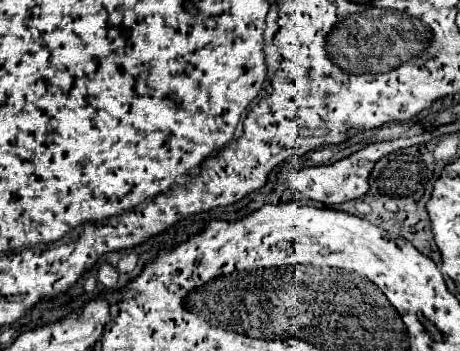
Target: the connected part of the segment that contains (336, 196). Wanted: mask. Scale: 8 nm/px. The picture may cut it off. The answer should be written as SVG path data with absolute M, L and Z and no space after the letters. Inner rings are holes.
M355 152L335 164L329 166L313 166L313 168L303 168L295 174L291 184L309 200L317 200L323 204L341 204L347 200L363 198L369 192L369 174L373 172L373 160L365 156L365 152Z

